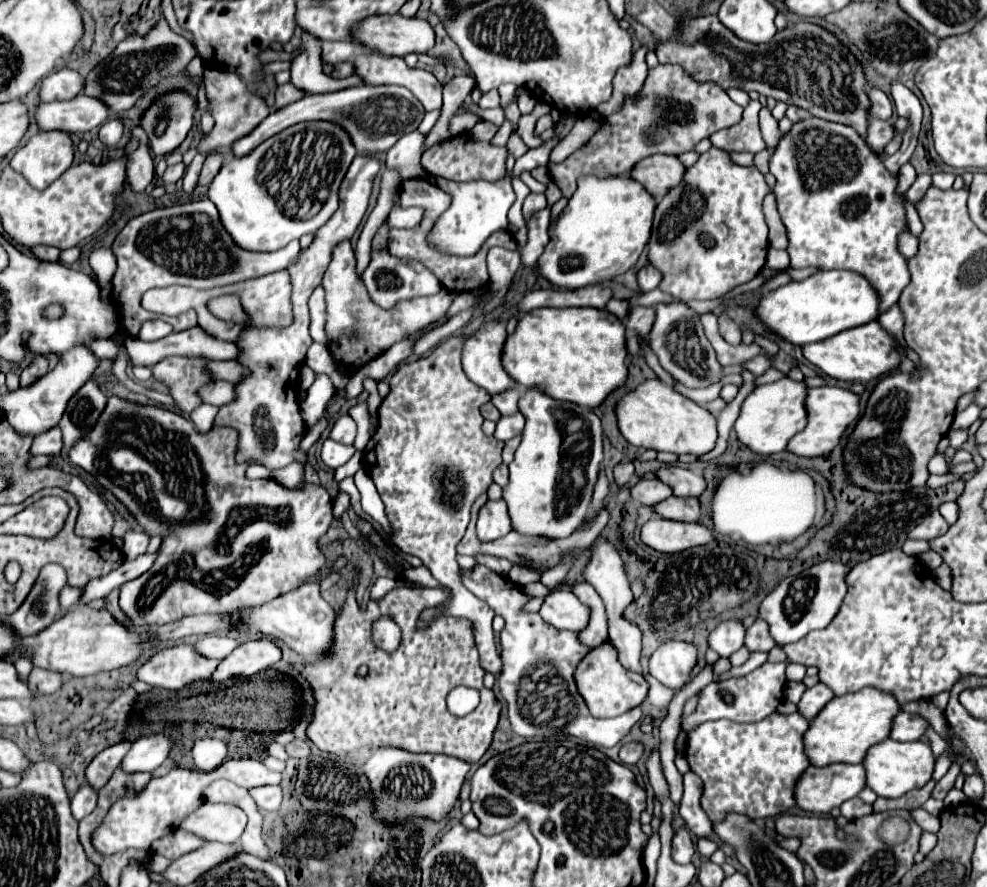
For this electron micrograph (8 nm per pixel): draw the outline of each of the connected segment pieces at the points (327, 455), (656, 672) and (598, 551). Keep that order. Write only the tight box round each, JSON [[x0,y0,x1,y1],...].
[[320,441,354,469],[650,639,696,691],[584,539,632,625]]

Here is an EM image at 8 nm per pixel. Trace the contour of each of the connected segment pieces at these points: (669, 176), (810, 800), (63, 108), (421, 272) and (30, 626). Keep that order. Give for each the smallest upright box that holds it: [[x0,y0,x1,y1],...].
[[630,155,684,201],[796,763,866,813],[34,95,108,133],[362,247,442,309],[4,563,66,637]]

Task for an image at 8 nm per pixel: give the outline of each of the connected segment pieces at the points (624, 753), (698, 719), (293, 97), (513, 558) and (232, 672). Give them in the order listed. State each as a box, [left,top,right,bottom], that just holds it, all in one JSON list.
[[620,743,644,765],[684,661,786,731],[276,83,306,109],[458,511,608,575],[208,639,282,683]]

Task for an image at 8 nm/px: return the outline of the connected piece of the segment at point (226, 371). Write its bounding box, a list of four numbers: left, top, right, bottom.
[208,361,246,383]

